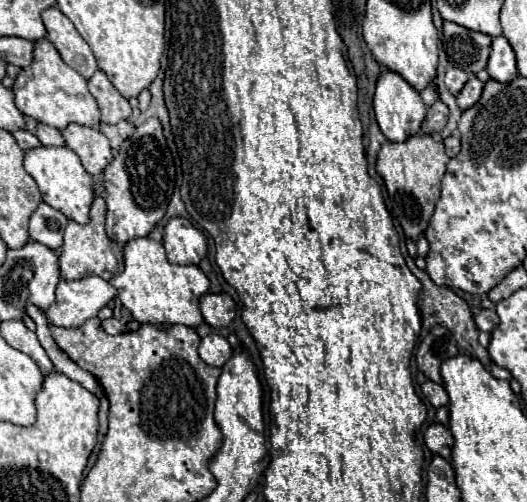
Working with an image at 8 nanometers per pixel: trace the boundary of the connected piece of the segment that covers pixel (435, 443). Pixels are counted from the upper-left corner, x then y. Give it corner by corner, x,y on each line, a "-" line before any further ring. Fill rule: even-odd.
433,422
427,430
425,430
425,444
431,452
443,456
445,460
451,458
451,448
453,448
453,434
449,432
447,426

